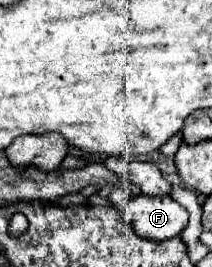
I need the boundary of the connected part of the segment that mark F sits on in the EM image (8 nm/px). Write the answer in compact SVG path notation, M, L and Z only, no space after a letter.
M129 196L115 208L135 228L137 236L157 242L179 236L189 218L187 210L171 196Z

